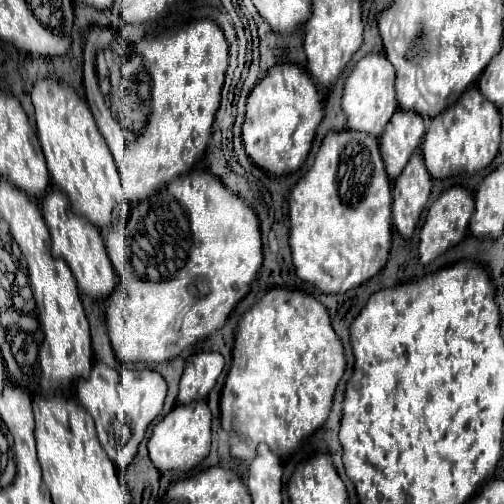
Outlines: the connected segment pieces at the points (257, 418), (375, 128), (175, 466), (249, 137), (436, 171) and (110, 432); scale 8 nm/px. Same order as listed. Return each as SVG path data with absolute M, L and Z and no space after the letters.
M299 290L267 292L239 322L233 346L233 364L221 392L221 426L229 434L231 456L249 468L257 446L267 444L279 458L291 456L305 438L317 432L333 406L335 388L345 372L343 342L331 326L329 310L311 294Z
M367 54L363 56L353 72L349 74L345 82L343 92L343 112L347 114L347 128L365 132L371 136L381 136L385 130L385 124L391 120L393 112L397 110L397 98L395 98L395 68L387 60L385 54Z
M203 400L191 404L177 404L153 430L147 444L153 466L159 472L191 470L197 466L211 450L211 412Z
M297 64L273 66L247 98L247 114L243 122L243 146L247 156L253 158L253 164L275 176L299 170L311 150L321 118L323 102L311 76Z
M475 88L467 90L455 106L449 106L443 114L435 116L427 128L425 142L421 146L425 166L433 178L449 178L457 174L475 174L485 170L497 156L501 142L501 116L493 102L483 98Z
M97 362L91 368L91 374L87 378L81 378L77 382L77 400L91 414L101 448L115 462L121 478L125 476L127 466L133 462L137 448L147 432L147 426L163 410L165 394L167 394L167 384L161 374L153 370L139 370L135 372L135 378L125 382L117 370L101 362Z

